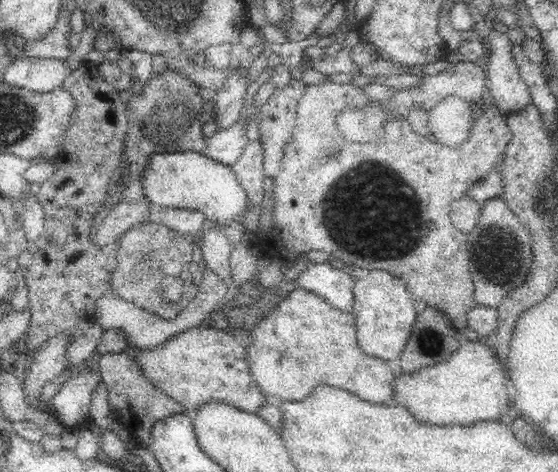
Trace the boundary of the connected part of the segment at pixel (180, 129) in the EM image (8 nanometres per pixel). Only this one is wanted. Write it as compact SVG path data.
M165 71L163 76L153 76L149 82L142 88L142 94L128 96L128 132L126 134L125 147L123 155L126 158L127 166L133 165L138 168L148 166L148 160L152 154L174 154L174 152L192 152L202 153L206 146L206 139L201 135L202 126L202 103L199 95L200 87L190 83L186 76L173 72Z

